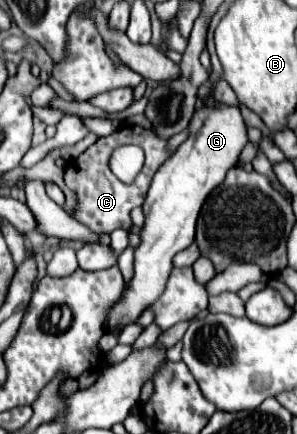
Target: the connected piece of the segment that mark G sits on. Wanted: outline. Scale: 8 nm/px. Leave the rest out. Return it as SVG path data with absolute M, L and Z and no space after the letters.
M217 104L215 110L203 106L193 114L191 136L175 150L175 156L171 156L153 176L153 184L143 204L147 220L141 232L143 242L139 248L135 248L135 274L129 288L125 290L127 294L119 298L109 312L109 330L117 324L133 324L139 314L151 302L155 302L155 298L161 296L173 266L173 256L185 250L195 240L195 222L205 198L215 186L225 180L227 170L237 164L247 140L249 138L245 132L245 122L237 106Z

